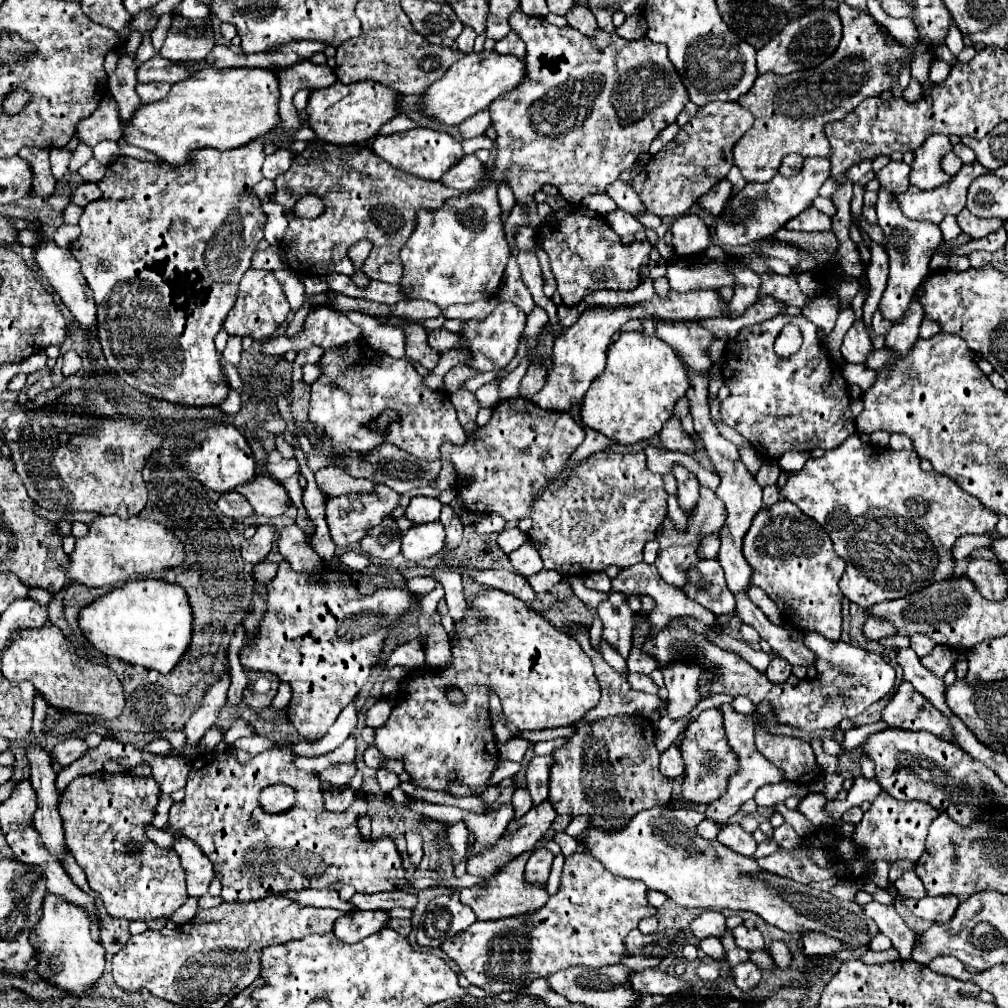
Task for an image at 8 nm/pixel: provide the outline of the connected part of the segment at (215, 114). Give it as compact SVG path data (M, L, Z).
M204 68L204 70L194 72L188 80L172 84L172 90L168 92L168 96L164 100L148 104L148 106L140 106L140 110L134 114L134 118L124 126L124 140L132 146L158 154L168 164L186 164L190 152L196 152L202 148L216 148L216 150L240 148L244 144L250 144L256 138L266 136L272 130L282 128L282 120L278 114L278 102L280 102L278 78L272 70L266 70L266 68L226 68L226 70Z

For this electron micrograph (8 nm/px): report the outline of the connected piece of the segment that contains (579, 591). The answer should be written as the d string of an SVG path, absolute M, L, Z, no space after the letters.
M567 576L565 578L571 585L574 594L591 608L596 609L601 602L608 598L609 593L601 593L585 587L583 576Z

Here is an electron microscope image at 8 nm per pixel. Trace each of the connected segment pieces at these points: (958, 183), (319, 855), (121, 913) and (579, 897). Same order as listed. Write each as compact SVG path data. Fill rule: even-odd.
M978 162L964 164L950 184L934 190L918 190L916 186L910 186L908 192L896 196L896 200L904 216L908 216L910 220L940 224L946 214L958 214L964 208L966 190L970 182L980 174L982 174L982 166Z
M276 746L264 750L262 754L250 758L244 766L236 760L234 752L226 750L226 758L214 758L214 754L202 754L192 760L192 770L186 782L184 800L172 804L170 824L172 830L194 840L202 852L214 864L216 878L222 882L222 898L226 902L248 902L260 900L268 896L278 896L290 890L304 888L328 888L330 884L342 882L356 888L360 894L374 892L392 892L398 890L392 880L404 880L406 872L402 868L402 856L392 838L364 840L358 828L360 816L368 814L370 802L364 792L360 792L354 804L346 812L326 812L322 798L322 787L318 774L310 774L308 778L298 776L298 768L294 764L296 754L288 746ZM270 784L290 784L298 792L296 804L280 814L268 814L260 806L260 792Z
M104 770L78 776L62 792L58 810L66 824L66 848L84 870L90 888L102 898L110 918L130 922L170 918L188 898L180 856L174 850L156 846L146 836L160 794L160 784L152 776L110 774Z
M578 850L566 856L560 888L550 896L544 908L526 912L524 916L474 922L464 932L444 940L440 948L460 966L470 984L488 994L518 992L528 988L532 980L548 978L564 968L578 964L602 968L628 958L624 936L638 928L642 918L656 916L656 908L648 904L646 892L644 882L616 876L596 858Z

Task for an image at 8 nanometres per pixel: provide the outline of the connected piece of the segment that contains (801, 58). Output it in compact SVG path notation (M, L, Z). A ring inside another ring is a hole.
M816 8L800 18L790 20L784 30L770 40L764 48L758 52L758 72L774 72L774 74L790 74L806 68L818 66L822 60L826 60L840 44L842 38L842 22L836 10L830 8Z

